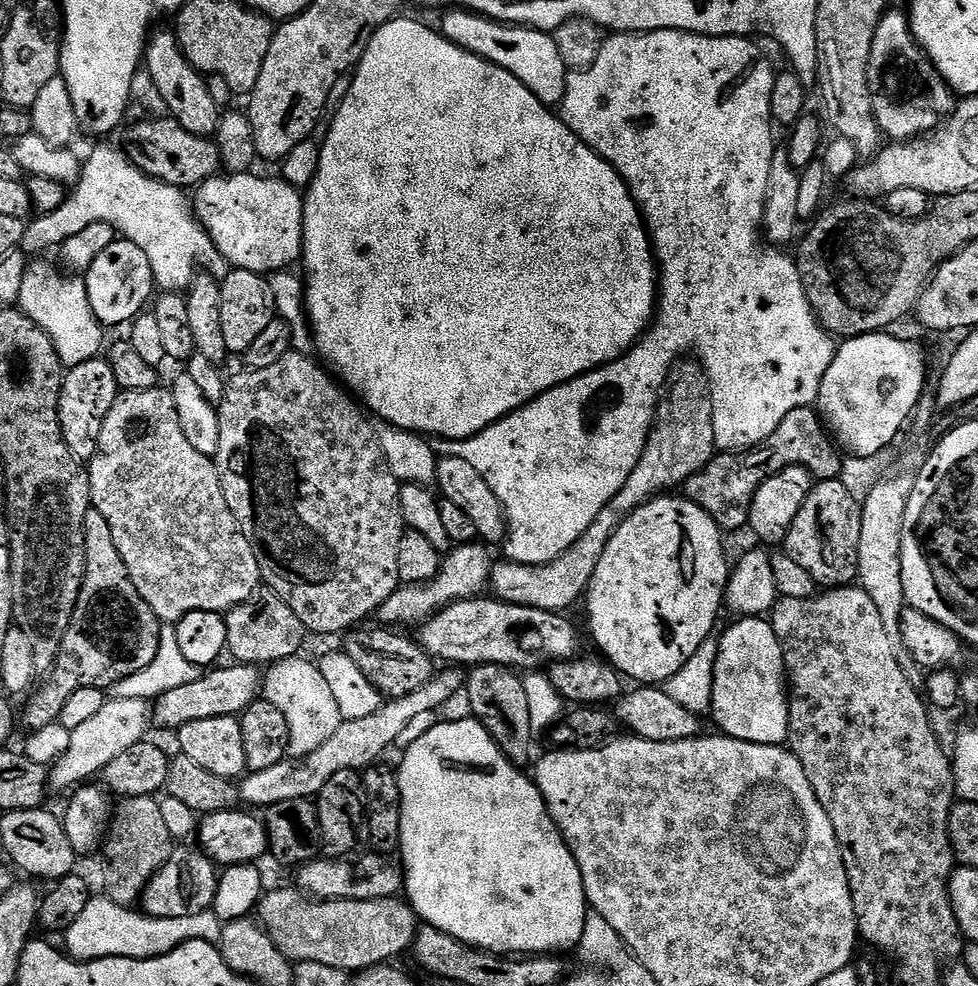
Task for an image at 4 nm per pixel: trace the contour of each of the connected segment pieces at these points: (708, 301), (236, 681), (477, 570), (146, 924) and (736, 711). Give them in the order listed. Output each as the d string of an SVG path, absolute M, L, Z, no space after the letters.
M658 30L657 32L618 32L609 35L598 53L598 58L589 68L569 71L566 82L564 101L558 105L559 115L566 126L593 148L599 156L610 162L614 170L626 182L636 205L640 208L649 237L652 250L658 265L658 303L654 319L648 326L647 332L636 341L629 352L620 356L614 362L604 364L588 372L584 376L574 378L562 386L554 386L546 390L538 398L534 398L526 406L514 410L509 416L504 416L494 422L486 430L474 434L465 440L431 441L431 446L440 456L462 458L462 462L470 462L482 478L486 478L486 486L494 490L506 521L506 539L502 549L513 564L538 566L549 564L558 559L602 514L606 502L613 500L626 486L626 478L634 474L634 466L638 466L638 458L642 458L642 450L656 423L656 405L658 394L665 391L668 384L668 374L676 363L691 354L699 360L712 383L712 401L714 402L714 438L720 452L742 452L758 446L778 426L782 426L782 418L790 414L790 410L807 408L815 405L820 393L820 383L830 370L830 362L836 357L838 347L837 337L824 329L800 277L800 271L793 257L783 256L781 249L762 242L762 225L764 223L764 201L768 198L768 183L772 169L772 128L774 121L770 110L770 94L774 90L776 72L771 64L762 56L761 50L753 43L753 39L742 36L700 36L696 32L679 32L678 30Z
M232 662L229 665L229 668L213 667L194 682L162 694L154 704L155 723L157 720L164 728L179 730L190 722L202 722L202 718L239 717L255 700L261 699L261 669L255 664Z
M484 542L455 545L443 557L439 574L430 578L430 582L403 585L397 588L394 594L390 594L386 602L382 602L378 613L379 623L384 626L419 626L429 620L435 612L441 612L448 604L479 597L483 593L480 591L483 588L485 591L492 579L494 557L488 551L489 545Z
M100 894L100 897L89 899L86 910L78 914L78 922L67 930L67 955L71 959L81 962L90 960L101 960L107 956L118 958L134 958L145 960L146 958L158 958L162 954L170 954L178 946L182 946L191 940L219 941L221 938L222 923L212 910L202 914L190 914L190 918L154 918L144 915L143 911L132 906L125 906L108 899L107 895Z
M749 616L735 621L737 624L729 626L725 632L719 633L720 645L718 646L718 658L714 664L714 698L712 699L711 719L716 719L716 724L725 736L732 736L735 740L750 742L751 744L783 745L788 738L788 678L784 671L784 651L778 642L778 634L774 634L771 623L767 619L758 616Z

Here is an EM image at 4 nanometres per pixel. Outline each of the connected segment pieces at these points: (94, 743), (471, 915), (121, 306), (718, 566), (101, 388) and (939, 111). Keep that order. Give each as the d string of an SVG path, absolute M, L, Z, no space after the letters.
M111 698L105 699L102 710L94 714L94 718L89 718L78 730L72 732L72 745L62 758L51 765L50 784L53 789L68 788L75 789L83 785L91 776L99 777L104 771L104 767L118 754L122 754L130 746L141 743L148 732L148 720L150 724L150 704L147 700L138 698Z
M467 718L468 720L448 720L439 722L432 729L427 730L426 734L423 734L422 738L418 742L414 742L412 746L402 752L402 758L400 768L398 767L398 779L400 781L400 821L402 822L402 830L400 831L400 847L398 849L399 859L402 861L402 867L404 869L404 883L406 885L406 896L410 901L412 908L415 909L419 919L423 921L427 927L437 928L442 930L446 934L450 934L455 940L461 940L464 944L471 945L472 948L481 948L483 952L494 952L497 956L514 956L517 954L523 954L524 956L546 956L549 954L565 954L577 947L584 933L584 927L586 926L586 918L590 911L590 905L588 903L588 896L584 892L584 883L582 882L582 870L578 868L578 862L574 858L574 854L570 850L568 841L560 832L559 826L554 822L554 818L548 812L546 802L542 798L540 788L536 785L535 779L531 775L526 774L527 771L521 770L516 767L511 761L508 760L507 754L503 752L496 744L496 741L492 739L490 733L483 722L475 718Z
M123 238L116 239L110 246L106 246L106 250L102 250L102 254L98 254L98 258L94 258L83 282L88 291L92 313L104 326L127 325L149 307L154 296L150 258L146 258L146 254L142 254L142 250L134 246L134 242Z
M661 494L653 496L647 504L641 508L635 508L627 518L618 526L618 530L610 538L606 550L602 550L602 558L598 561L598 570L594 570L594 578L588 584L586 601L588 600L588 628L592 631L592 636L596 639L596 644L601 648L603 659L613 664L619 670L621 676L632 682L639 682L644 686L660 686L664 681L669 680L690 658L694 658L694 650L706 642L706 638L713 635L716 619L720 616L720 604L725 603L728 591L728 578L730 575L730 560L724 553L724 540L722 529L717 524L715 518L708 513L695 500L688 499L684 494Z
M103 355L78 362L78 366L65 371L64 385L58 398L58 416L66 444L79 460L88 462L96 455L102 422L106 422L106 414L110 414L110 406L114 406L121 391L116 371Z
M889 10L878 22L870 52L868 84L877 126L892 142L926 136L936 131L956 111L957 93L952 91L921 48L912 32L912 21L905 13L903 16L900 12Z

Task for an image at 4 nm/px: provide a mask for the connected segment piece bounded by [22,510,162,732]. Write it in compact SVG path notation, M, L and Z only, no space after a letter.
M98 511L88 512L86 514L84 585L80 591L70 626L66 630L66 638L62 642L60 653L56 656L56 663L52 665L51 673L45 679L49 680L42 688L37 687L27 697L29 698L28 705L22 708L23 723L25 720L32 732L42 730L42 726L50 726L59 721L62 708L66 706L70 694L86 686L108 690L122 678L130 678L130 674L138 674L138 670L146 670L146 666L154 662L154 654L158 654L161 627L162 621L156 617L154 610L150 610L142 594L138 594L126 570L126 562L122 562L122 554L118 552L118 546L114 546L114 534L110 534L110 522L106 522L106 518L102 518L102 514Z

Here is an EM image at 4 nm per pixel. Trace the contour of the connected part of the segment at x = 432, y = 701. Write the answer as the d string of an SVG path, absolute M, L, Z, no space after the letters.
M448 666L445 669L441 676L440 673L433 675L432 680L426 682L426 686L414 690L414 694L389 699L381 703L380 708L374 710L374 714L369 714L366 718L344 720L338 726L338 730L334 730L334 734L330 734L330 738L326 738L326 742L322 742L322 746L318 746L318 750L314 750L309 756L286 758L278 762L278 766L270 766L270 770L248 772L242 780L243 803L253 804L253 806L248 805L253 809L267 810L278 802L290 802L294 798L303 800L316 798L319 797L322 786L326 786L326 782L330 782L330 778L334 778L338 770L350 770L351 768L363 770L373 767L379 761L376 759L387 748L393 747L398 734L415 717L427 711L443 709L443 704L456 691L460 692L465 687L466 676L459 667Z

